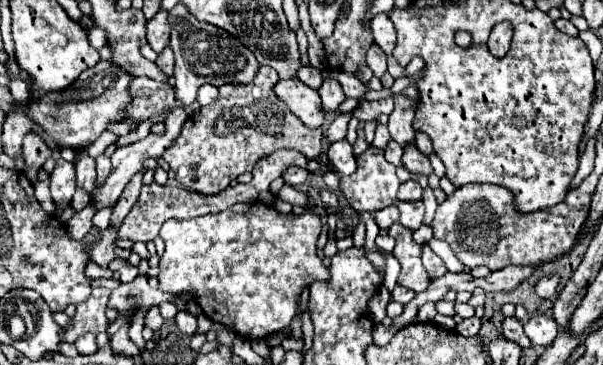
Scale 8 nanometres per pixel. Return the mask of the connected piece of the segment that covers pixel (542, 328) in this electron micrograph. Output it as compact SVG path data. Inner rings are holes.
M534 315L524 323L524 331L532 345L548 347L558 335L558 323L550 315Z

